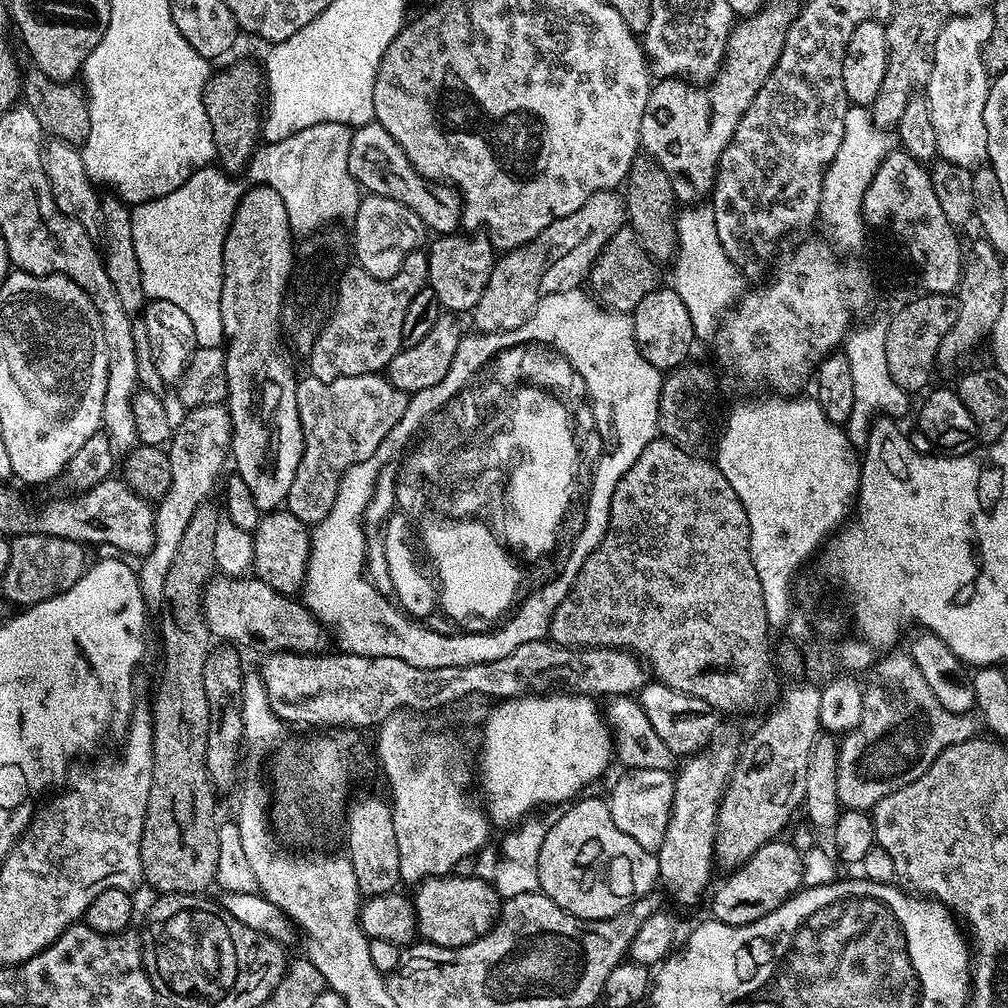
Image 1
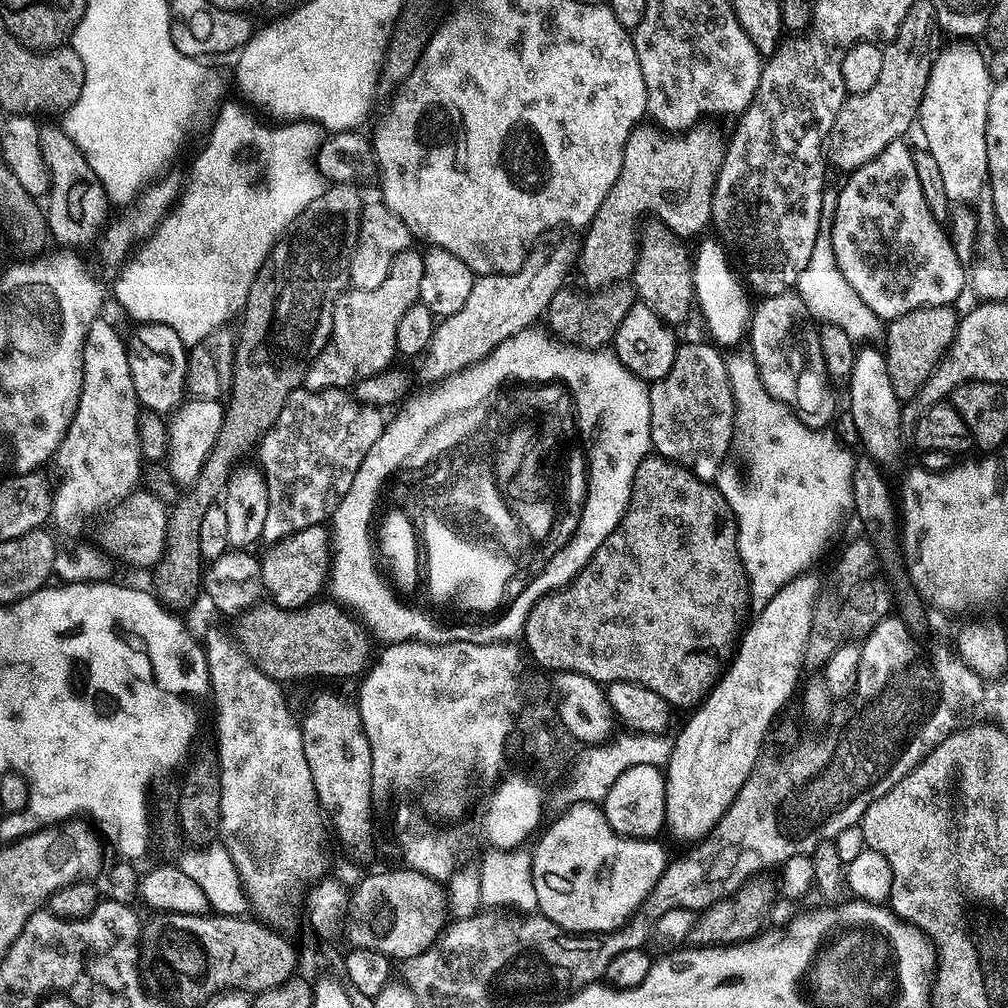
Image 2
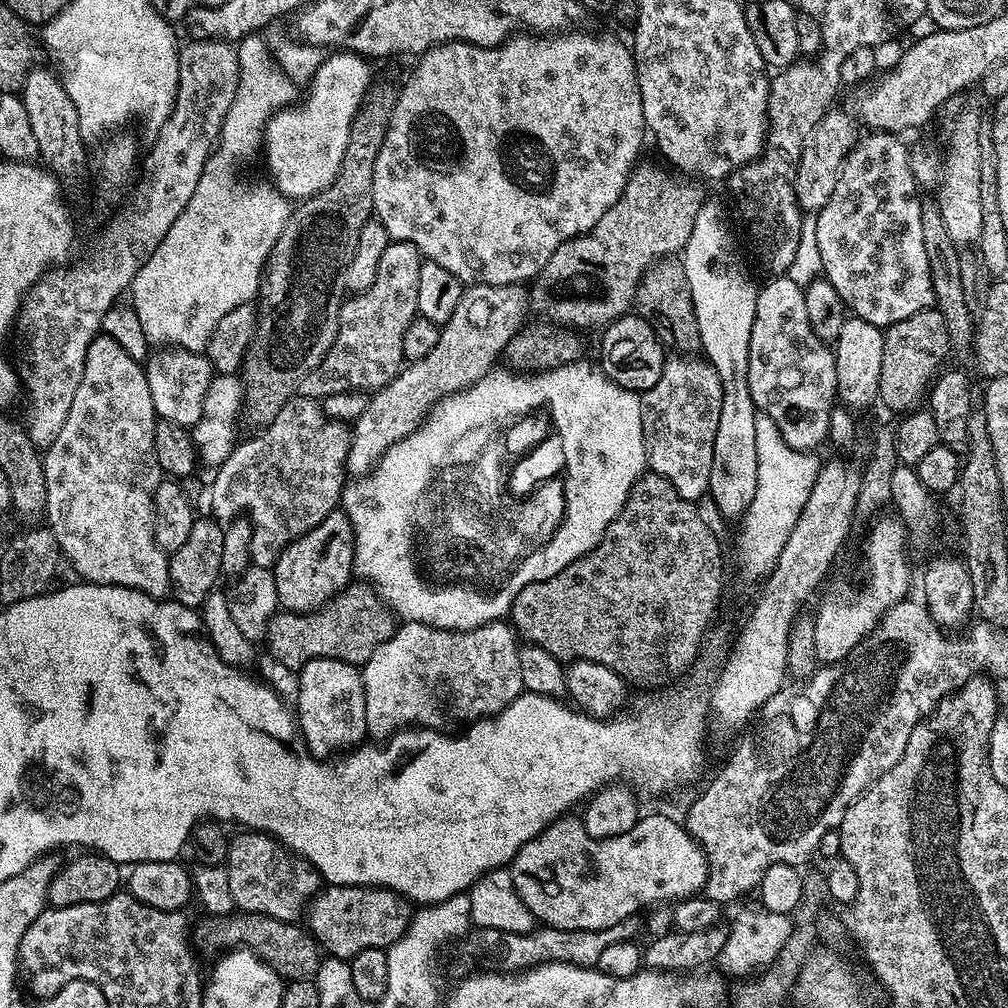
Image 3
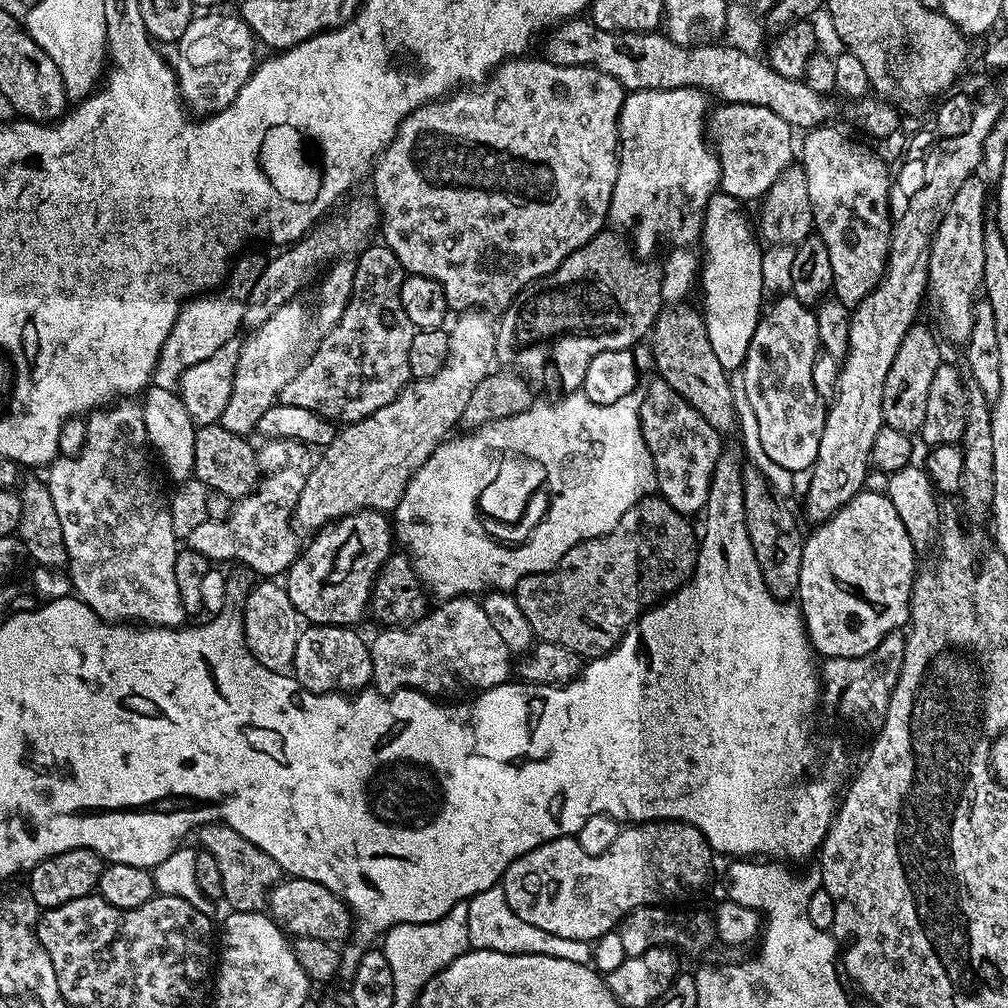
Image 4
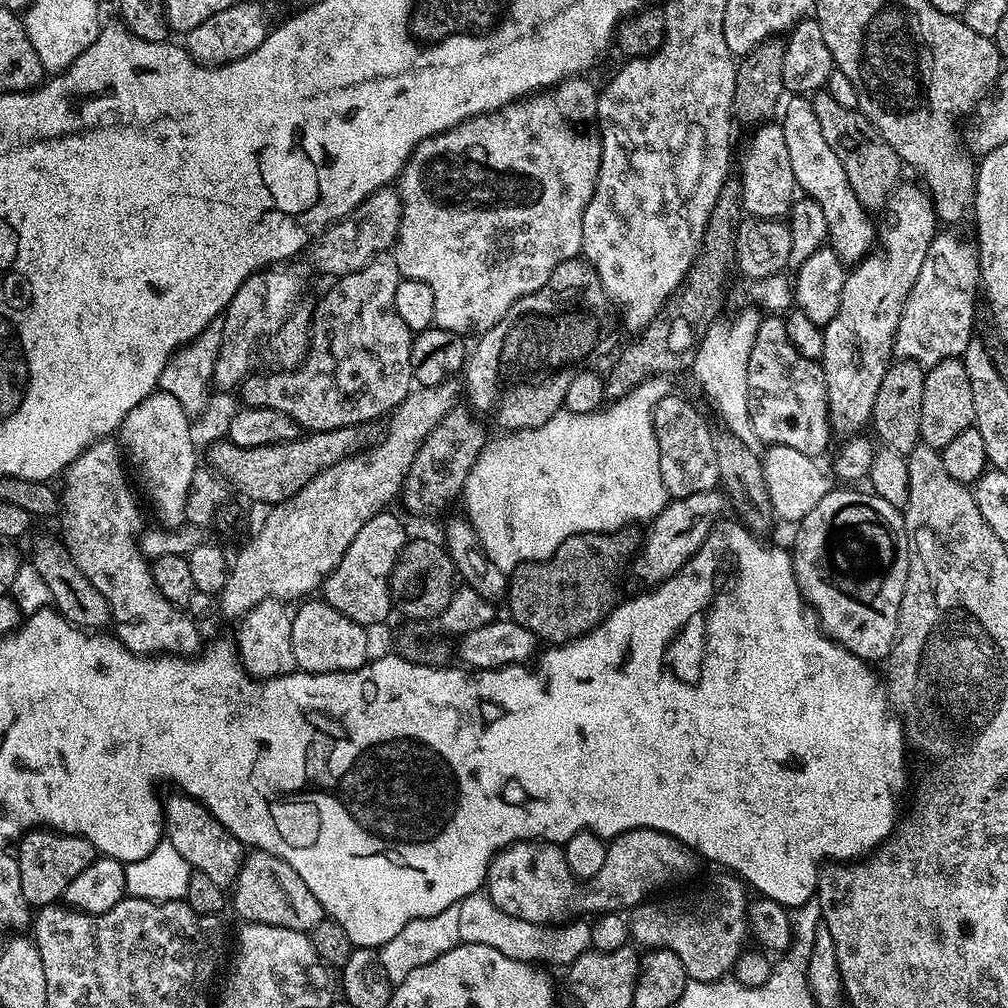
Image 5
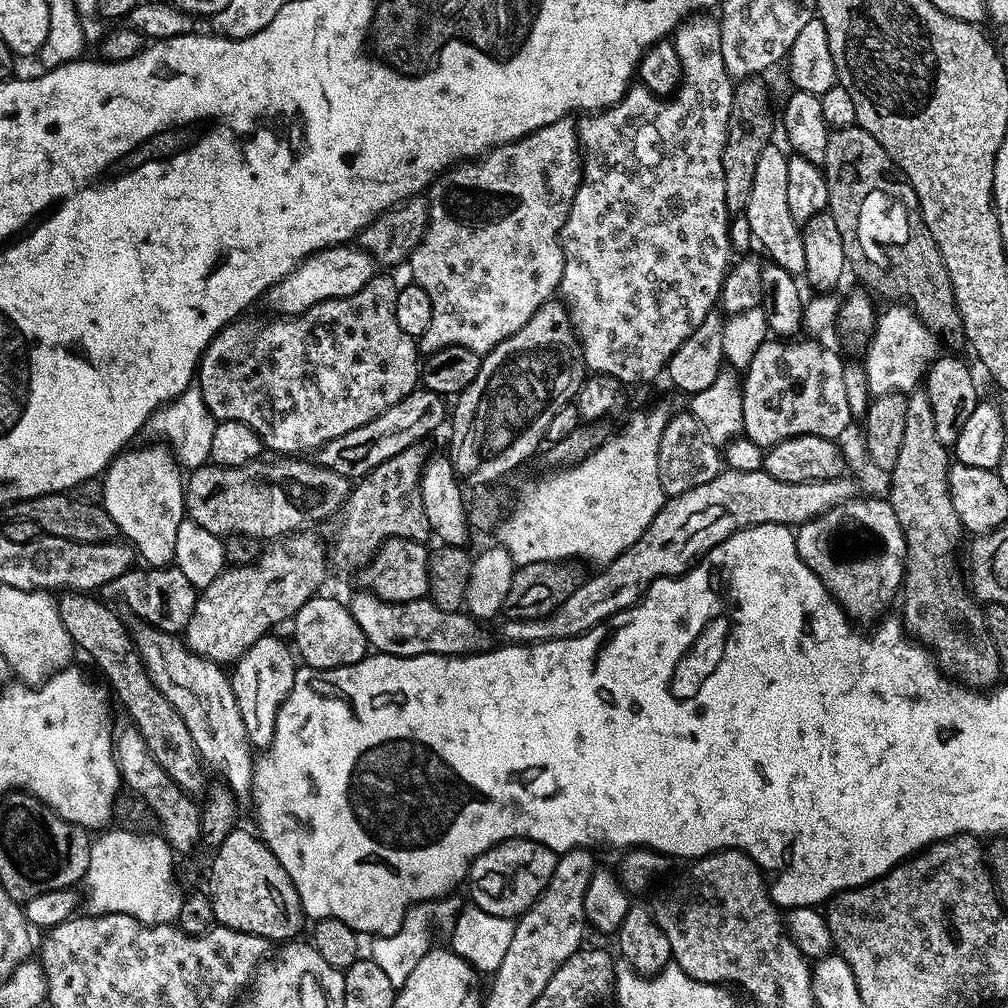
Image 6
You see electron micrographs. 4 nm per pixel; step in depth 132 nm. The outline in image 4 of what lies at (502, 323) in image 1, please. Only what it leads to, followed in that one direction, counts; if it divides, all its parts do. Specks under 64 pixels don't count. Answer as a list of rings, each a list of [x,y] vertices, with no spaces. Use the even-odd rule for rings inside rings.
[[[464,310],[457,316],[460,317],[456,321],[451,321],[452,328],[450,324],[447,329],[448,353],[444,365],[436,374],[425,380],[412,380],[396,395],[394,402],[382,406],[382,410],[374,410],[374,414],[366,418],[344,424],[319,453],[296,503],[294,520],[301,529],[319,530],[351,512],[371,510],[387,513],[395,509],[413,473],[427,462],[430,454],[434,454],[438,445],[451,433],[448,431],[460,424],[466,402],[470,402],[470,394],[474,394],[474,386],[478,386],[478,382],[488,375],[496,360],[496,330],[493,321],[488,321],[483,311]]]

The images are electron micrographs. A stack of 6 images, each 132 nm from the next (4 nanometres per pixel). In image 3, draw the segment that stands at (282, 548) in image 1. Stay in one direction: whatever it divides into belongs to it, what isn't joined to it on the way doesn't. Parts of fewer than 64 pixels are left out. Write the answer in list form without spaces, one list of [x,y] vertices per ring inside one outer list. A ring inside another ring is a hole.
[[[343,510],[331,512],[322,522],[318,522],[318,526],[280,551],[280,557],[270,572],[279,607],[289,612],[314,612],[323,608],[353,579],[355,554],[356,534],[350,518]]]

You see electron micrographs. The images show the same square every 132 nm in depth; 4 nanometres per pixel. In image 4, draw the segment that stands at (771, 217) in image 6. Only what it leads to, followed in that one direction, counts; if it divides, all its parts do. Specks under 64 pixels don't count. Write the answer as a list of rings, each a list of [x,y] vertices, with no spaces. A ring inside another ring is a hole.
[[[721,103],[720,108],[713,107],[706,121],[706,132],[710,137],[710,143],[716,153],[716,157],[720,159],[720,187],[719,191],[730,194],[734,198],[738,198],[741,202],[749,202],[748,200],[759,201],[770,190],[770,186],[774,186],[774,182],[778,182],[778,178],[785,170],[790,167],[794,160],[794,148],[792,152],[792,135],[794,129],[791,124],[782,122],[782,118],[778,118],[778,114],[774,114],[774,110],[766,110],[766,106],[750,106],[749,104],[726,104]]]

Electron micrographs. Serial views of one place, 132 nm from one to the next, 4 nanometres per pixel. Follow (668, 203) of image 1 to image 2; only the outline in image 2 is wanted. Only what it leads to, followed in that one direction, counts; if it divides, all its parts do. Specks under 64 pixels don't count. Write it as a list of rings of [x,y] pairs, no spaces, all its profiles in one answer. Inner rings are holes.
[[[649,219],[649,224],[639,229],[636,245],[636,266],[630,277],[637,297],[648,304],[654,314],[670,326],[677,326],[694,310],[693,269],[694,260],[688,257],[683,239],[674,234],[660,219]]]

